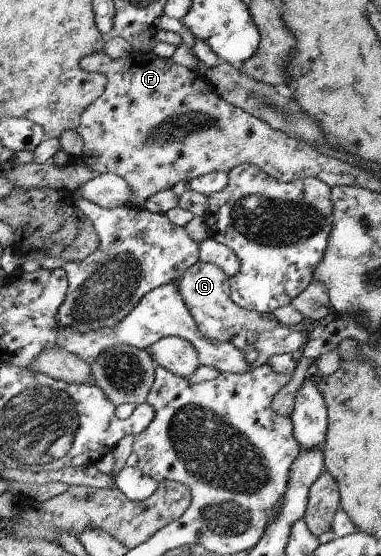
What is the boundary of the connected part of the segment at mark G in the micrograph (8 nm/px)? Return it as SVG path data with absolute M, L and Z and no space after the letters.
M198 261L193 264L179 280L180 294L195 320L198 330L214 342L230 342L238 332L268 331L279 325L272 313L262 314L238 306L230 298L230 282L226 273L214 264Z

